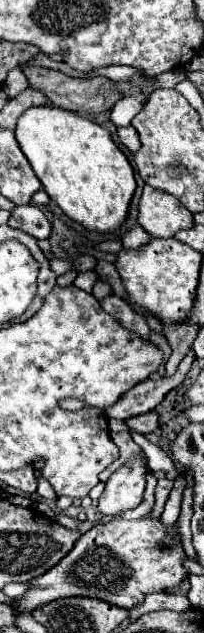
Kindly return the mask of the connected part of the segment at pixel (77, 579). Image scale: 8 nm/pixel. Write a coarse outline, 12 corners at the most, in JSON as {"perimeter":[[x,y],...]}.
{"perimeter":[[114,517],[16,603],[132,609],[188,575],[176,527]]}

